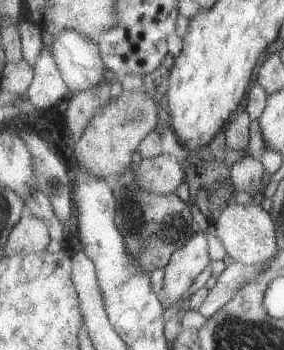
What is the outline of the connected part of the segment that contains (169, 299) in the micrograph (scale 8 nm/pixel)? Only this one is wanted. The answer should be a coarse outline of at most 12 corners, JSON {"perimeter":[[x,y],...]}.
{"perimeter":[[199,231],[165,268],[166,306],[190,297],[209,266],[208,232]]}

